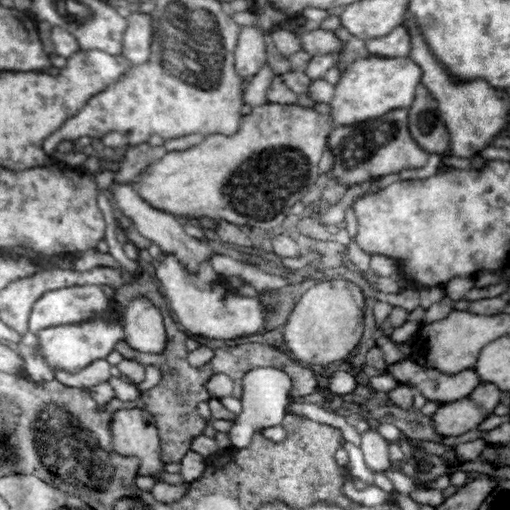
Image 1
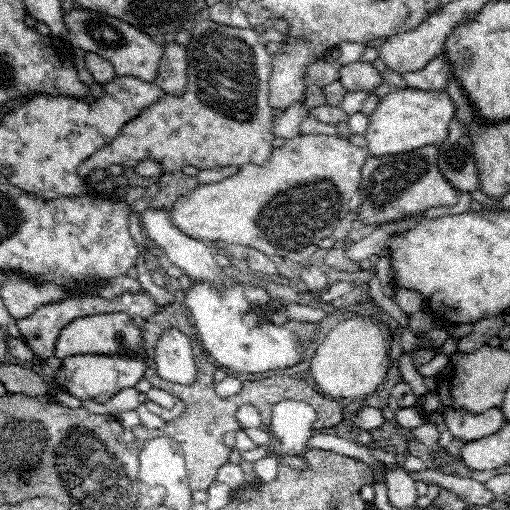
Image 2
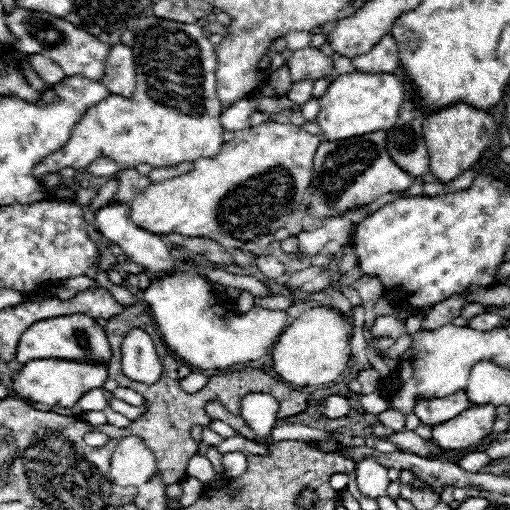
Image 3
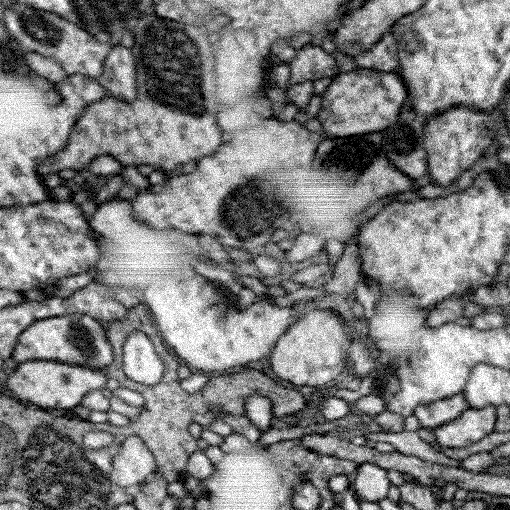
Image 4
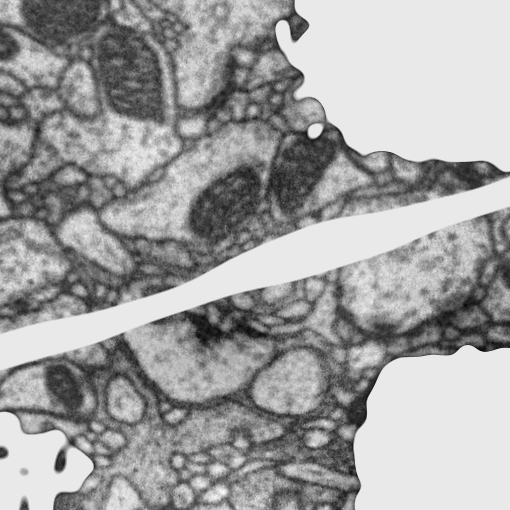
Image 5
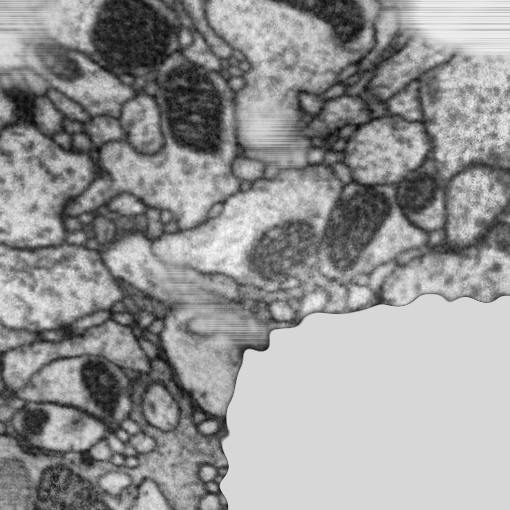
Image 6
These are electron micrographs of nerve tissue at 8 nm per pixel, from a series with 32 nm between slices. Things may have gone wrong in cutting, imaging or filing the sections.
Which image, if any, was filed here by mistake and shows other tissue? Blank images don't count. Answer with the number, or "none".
none

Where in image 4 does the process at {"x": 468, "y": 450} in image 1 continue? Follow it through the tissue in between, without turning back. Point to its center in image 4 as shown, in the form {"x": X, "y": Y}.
{"x": 475, "y": 464}

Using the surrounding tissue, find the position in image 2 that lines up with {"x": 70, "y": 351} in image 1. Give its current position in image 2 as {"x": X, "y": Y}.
{"x": 98, "y": 379}

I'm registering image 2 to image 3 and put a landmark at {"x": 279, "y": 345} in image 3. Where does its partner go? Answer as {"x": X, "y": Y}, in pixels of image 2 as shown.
{"x": 316, "y": 355}

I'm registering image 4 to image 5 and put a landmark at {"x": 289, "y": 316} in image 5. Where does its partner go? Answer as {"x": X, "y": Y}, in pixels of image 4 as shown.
{"x": 311, "y": 279}

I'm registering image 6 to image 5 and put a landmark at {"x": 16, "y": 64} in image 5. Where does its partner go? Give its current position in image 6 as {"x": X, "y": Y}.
{"x": 81, "y": 91}

